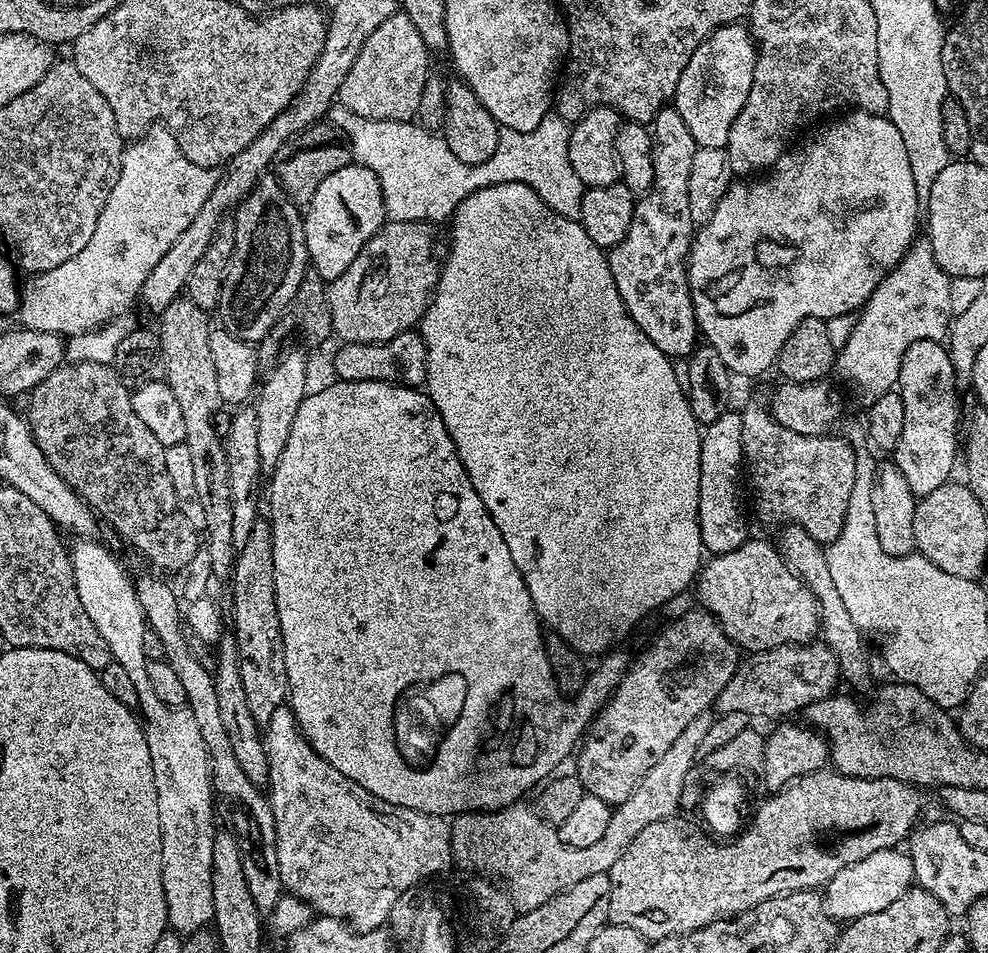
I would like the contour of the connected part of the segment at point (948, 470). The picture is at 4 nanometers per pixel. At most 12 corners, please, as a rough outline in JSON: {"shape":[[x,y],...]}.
{"shape":[[947,347],[902,358],[895,464],[919,498],[953,479],[962,414]]}

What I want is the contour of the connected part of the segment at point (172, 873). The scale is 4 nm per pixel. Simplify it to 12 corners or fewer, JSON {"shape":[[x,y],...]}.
{"shape":[[95,539],[82,610],[137,692],[177,934],[212,924],[212,771],[194,714],[154,695],[136,587]]}

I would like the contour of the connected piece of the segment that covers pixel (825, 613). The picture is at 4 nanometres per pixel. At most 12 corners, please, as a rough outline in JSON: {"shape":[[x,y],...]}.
{"shape":[[781,527],[780,556],[814,594],[841,677],[868,676],[860,627],[834,586],[825,545]]}

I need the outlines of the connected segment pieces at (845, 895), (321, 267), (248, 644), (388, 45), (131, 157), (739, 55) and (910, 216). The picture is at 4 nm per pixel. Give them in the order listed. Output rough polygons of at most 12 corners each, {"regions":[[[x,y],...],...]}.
{"regions":[[[878,850],[838,870],[824,911],[851,922],[913,887],[912,859]],[[355,162],[302,219],[311,271],[346,274],[386,223],[374,170]],[[251,527],[232,567],[238,674],[254,722],[288,698],[274,538]],[[398,10],[366,38],[339,103],[411,121],[430,53]],[[163,126],[124,149],[90,241],[37,273],[19,323],[113,365],[158,258],[217,169]],[[740,22],[690,54],[674,106],[697,148],[728,147],[756,42]],[[848,110],[733,183],[696,327],[760,376],[917,239],[898,126]]]}

